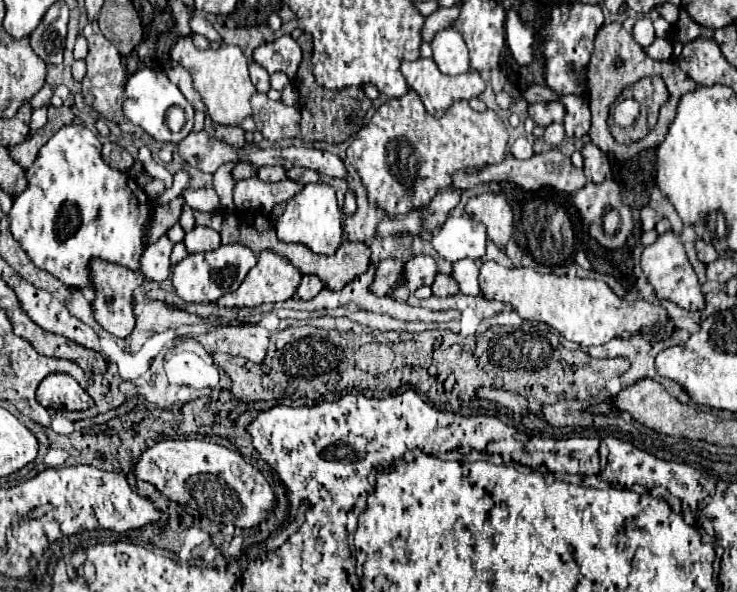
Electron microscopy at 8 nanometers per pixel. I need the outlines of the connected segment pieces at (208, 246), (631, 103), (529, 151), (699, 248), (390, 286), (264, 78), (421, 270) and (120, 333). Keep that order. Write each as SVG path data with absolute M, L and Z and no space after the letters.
M196 226L184 238L188 252L210 252L220 246L220 234L208 226Z
M622 100L618 106L616 106L616 112L614 112L614 120L616 124L620 126L630 126L634 120L638 118L638 102L636 100Z
M520 136L514 144L512 144L512 156L516 156L516 158L530 158L532 154L534 154L534 148L532 148L532 142L528 140L528 138L524 138L524 136Z
M698 240L696 242L696 252L698 252L698 258L704 262L704 264L710 264L718 258L718 252L714 250L712 244L706 244L704 240Z
M382 260L376 268L376 280L372 292L378 296L388 296L402 286L402 260Z
M252 62L252 64L250 64L250 80L252 80L252 84L256 86L258 92L268 92L268 90L270 90L268 72L266 72L258 62Z
M412 256L404 264L404 274L406 274L404 286L410 290L416 290L422 284L434 282L434 278L438 274L438 264L432 256Z
M92 260L90 274L92 274L94 288L96 288L96 300L94 300L92 308L94 308L94 316L96 316L98 324L118 338L130 336L134 330L134 324L136 324L134 306L132 306L132 292L136 286L142 284L142 280L144 280L142 272L132 272L128 268L122 268L118 264L110 264L106 260Z

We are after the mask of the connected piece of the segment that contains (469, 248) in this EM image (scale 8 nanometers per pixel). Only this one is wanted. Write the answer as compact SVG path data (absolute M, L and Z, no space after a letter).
M448 216L448 220L428 236L440 256L450 262L464 258L480 260L486 254L486 226L470 216Z

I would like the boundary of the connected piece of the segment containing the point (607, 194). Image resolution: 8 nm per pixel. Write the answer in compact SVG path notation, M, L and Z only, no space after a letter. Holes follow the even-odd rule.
M608 176L602 184L586 184L578 192L572 194L576 208L580 210L582 218L590 224L590 236L602 244L604 248L620 248L624 246L626 238L634 228L632 210L622 202L622 188L620 182ZM608 210L616 210L622 220L622 234L606 234L604 230L604 216Z

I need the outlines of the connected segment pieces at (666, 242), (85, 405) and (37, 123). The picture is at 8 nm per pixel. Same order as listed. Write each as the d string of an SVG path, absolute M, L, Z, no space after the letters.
M674 230L662 234L652 246L644 248L642 270L648 278L648 282L654 286L654 292L660 300L672 300L678 306L688 308L688 310L704 310L706 308L706 300L704 300L702 286L698 282L698 276L686 256L686 250L684 250L680 236Z
M62 372L50 374L40 382L36 400L44 408L54 410L88 410L94 404L88 392L72 376Z
M42 106L42 108L36 108L34 112L32 112L32 122L30 122L30 136L38 130L38 128L42 128L44 124L46 124L46 110L48 110L48 106Z

